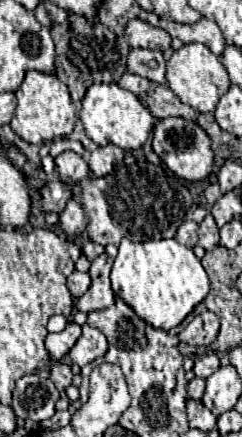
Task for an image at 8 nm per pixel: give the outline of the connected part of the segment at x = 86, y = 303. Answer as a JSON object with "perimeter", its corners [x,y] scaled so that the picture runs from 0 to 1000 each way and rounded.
{"perimeter":[[[421,581],[380,600],[372,613],[372,636],[380,654],[364,668],[314,686],[314,705],[331,714],[380,714],[380,709],[438,709],[479,691],[479,673],[455,654],[455,618],[463,618],[463,595]]]}

